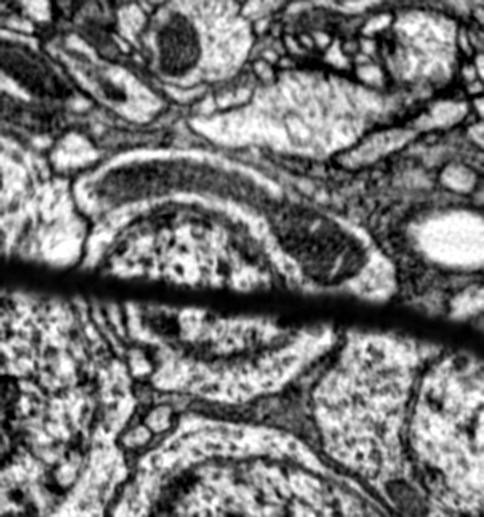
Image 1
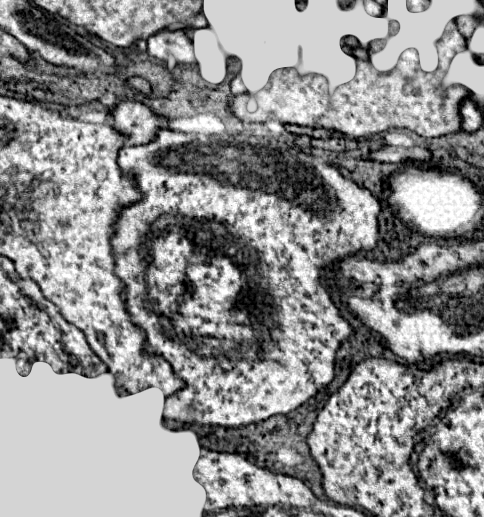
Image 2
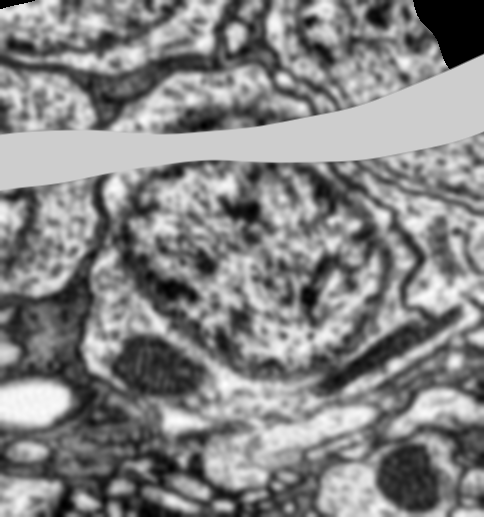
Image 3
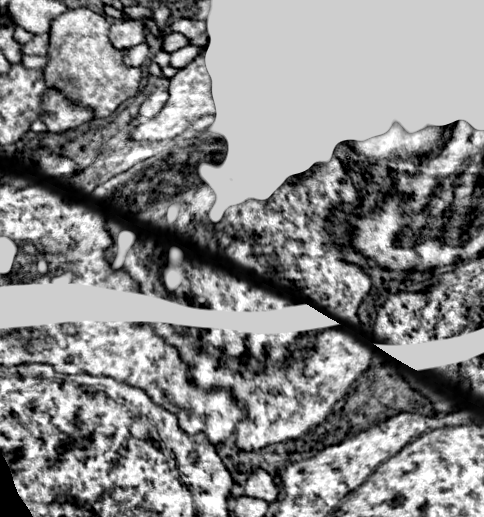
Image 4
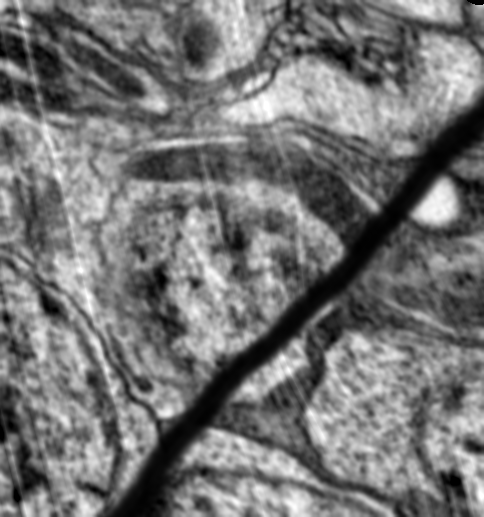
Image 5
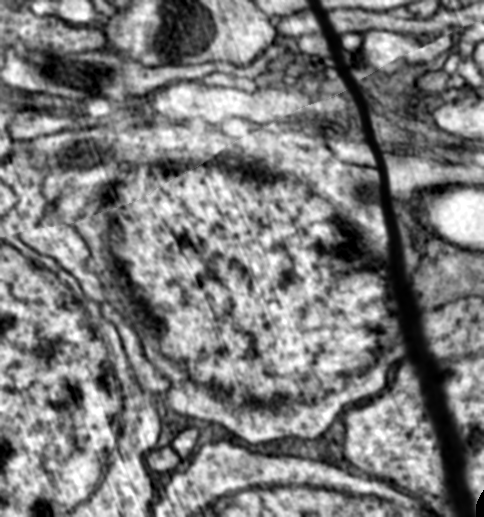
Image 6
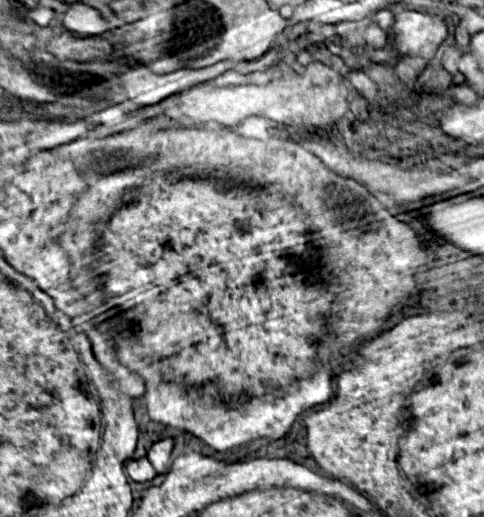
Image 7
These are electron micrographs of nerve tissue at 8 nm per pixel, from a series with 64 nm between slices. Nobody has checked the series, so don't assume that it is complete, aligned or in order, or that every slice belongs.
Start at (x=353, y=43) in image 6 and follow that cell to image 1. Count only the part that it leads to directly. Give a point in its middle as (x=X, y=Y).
(x=379, y=25)

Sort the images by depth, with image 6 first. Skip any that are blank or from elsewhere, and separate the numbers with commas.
6, 7, 3, 1, 5, 4, 2

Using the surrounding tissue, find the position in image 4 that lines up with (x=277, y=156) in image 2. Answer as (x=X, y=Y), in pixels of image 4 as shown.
(x=216, y=144)

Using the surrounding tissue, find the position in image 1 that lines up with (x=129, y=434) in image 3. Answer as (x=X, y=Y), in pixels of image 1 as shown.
(x=370, y=186)

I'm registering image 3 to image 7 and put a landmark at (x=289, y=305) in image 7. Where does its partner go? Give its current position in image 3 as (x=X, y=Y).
(x=160, y=256)

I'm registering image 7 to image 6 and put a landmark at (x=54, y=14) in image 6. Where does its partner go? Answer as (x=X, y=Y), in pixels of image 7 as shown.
(x=59, y=25)

